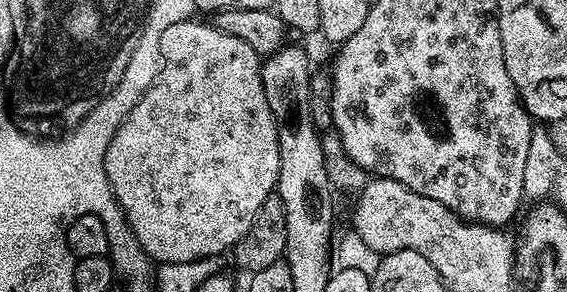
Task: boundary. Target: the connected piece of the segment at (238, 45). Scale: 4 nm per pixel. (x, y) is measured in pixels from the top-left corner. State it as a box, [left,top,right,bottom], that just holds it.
[105,18,279,264]

